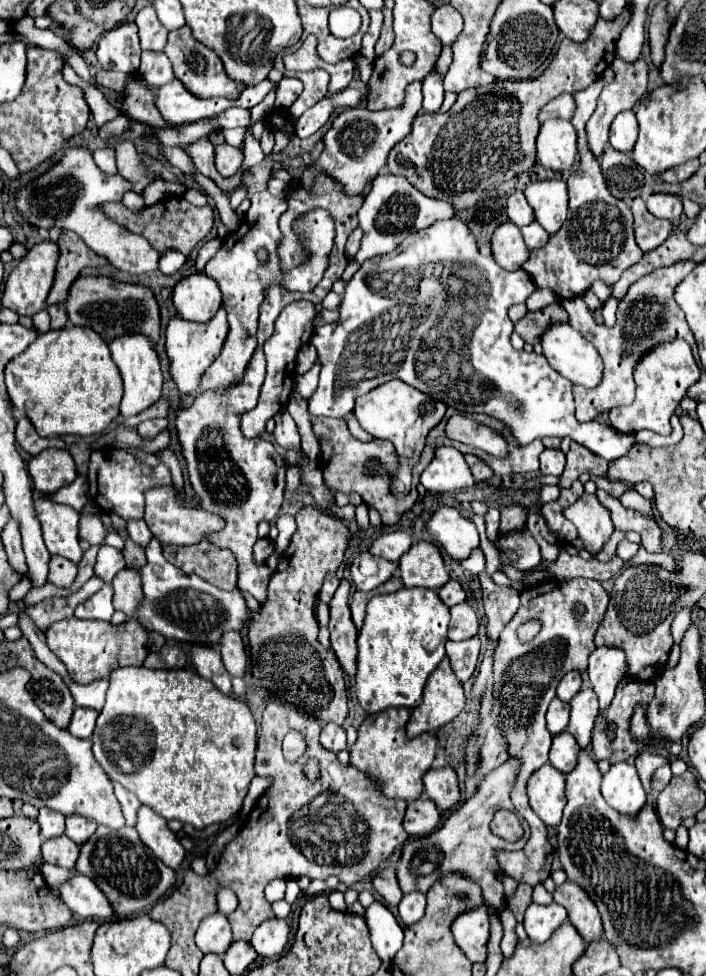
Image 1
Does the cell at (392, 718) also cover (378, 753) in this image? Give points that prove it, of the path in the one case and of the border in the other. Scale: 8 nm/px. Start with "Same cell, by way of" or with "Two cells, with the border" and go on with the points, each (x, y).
Same cell, by way of (382, 742)

